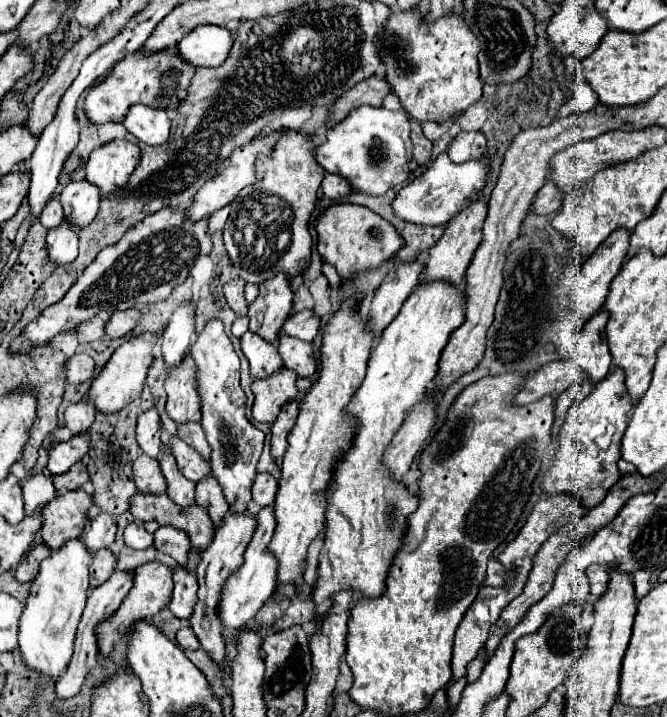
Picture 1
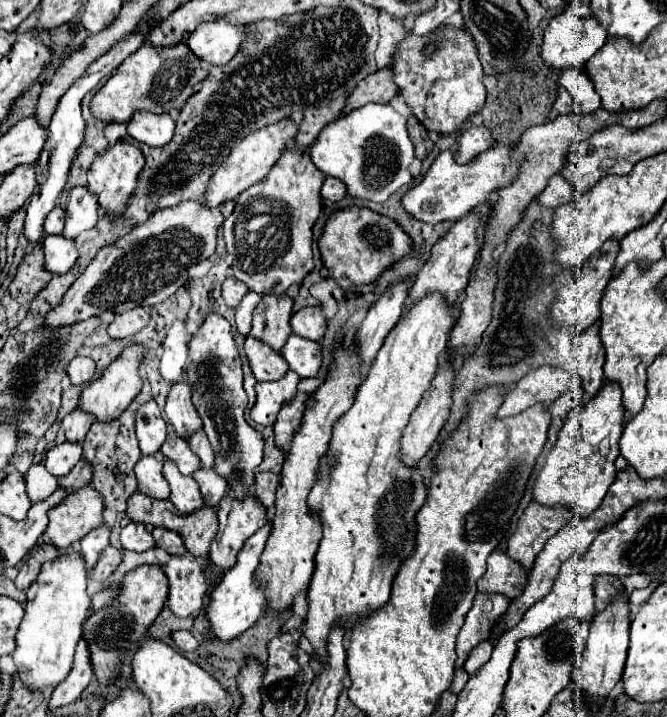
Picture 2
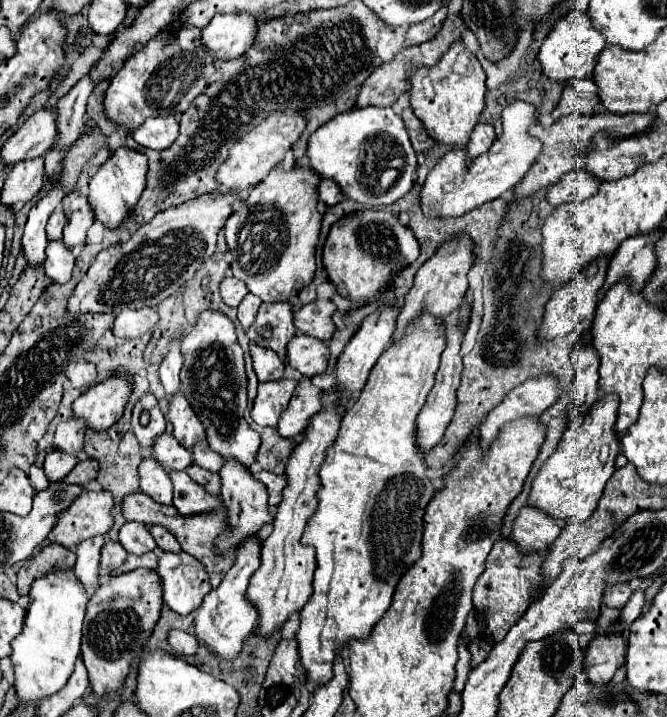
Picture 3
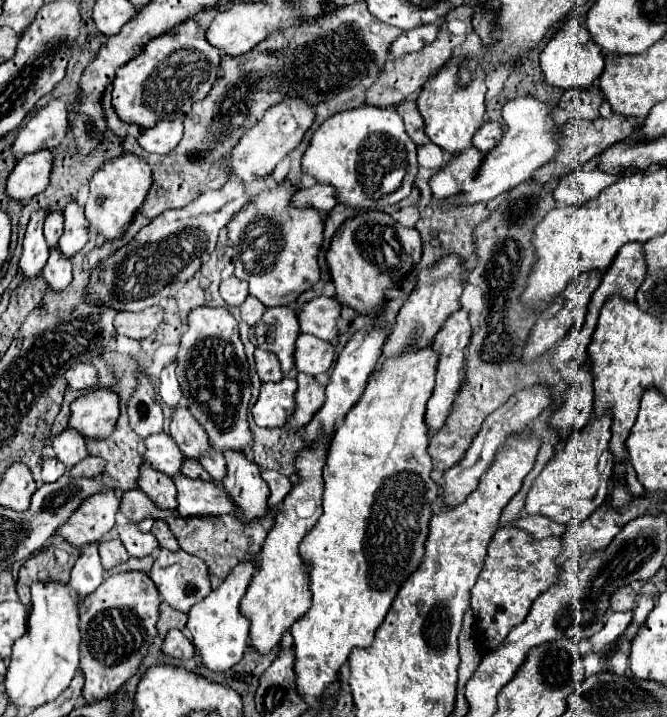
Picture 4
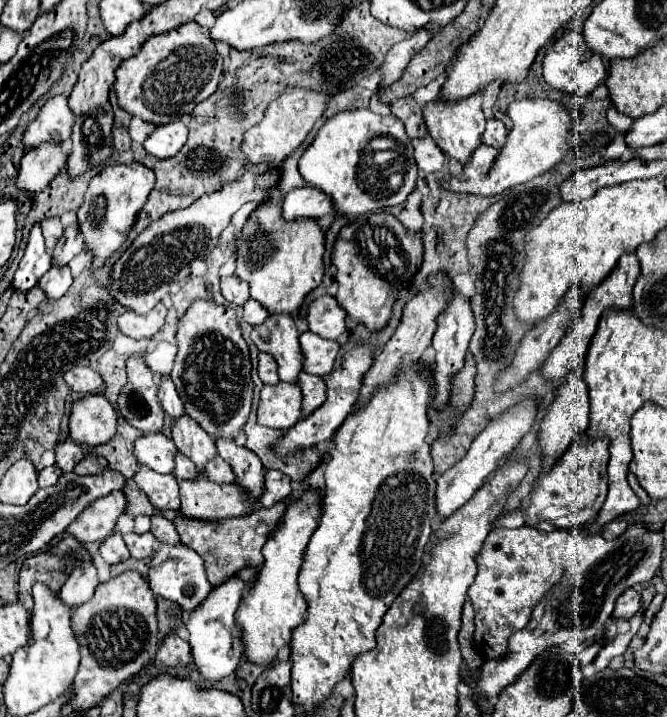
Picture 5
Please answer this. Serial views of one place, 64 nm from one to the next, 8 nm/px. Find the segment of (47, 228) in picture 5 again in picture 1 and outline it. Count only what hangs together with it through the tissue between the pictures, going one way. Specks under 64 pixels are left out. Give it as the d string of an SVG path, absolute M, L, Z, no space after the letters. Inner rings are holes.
M52 198L52 200L48 200L48 204L46 204L44 212L40 214L38 222L40 222L44 228L54 228L54 226L58 226L58 224L62 222L62 218L64 218L64 212L62 212L60 200L58 200L58 198Z

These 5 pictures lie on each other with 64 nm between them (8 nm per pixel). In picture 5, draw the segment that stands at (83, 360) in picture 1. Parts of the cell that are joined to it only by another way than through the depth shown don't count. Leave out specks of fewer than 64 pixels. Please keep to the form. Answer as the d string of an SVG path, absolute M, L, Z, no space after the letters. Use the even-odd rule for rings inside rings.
M76 366L76 368L68 370L64 374L64 380L70 386L70 390L78 392L78 394L92 394L102 384L100 374L88 366Z

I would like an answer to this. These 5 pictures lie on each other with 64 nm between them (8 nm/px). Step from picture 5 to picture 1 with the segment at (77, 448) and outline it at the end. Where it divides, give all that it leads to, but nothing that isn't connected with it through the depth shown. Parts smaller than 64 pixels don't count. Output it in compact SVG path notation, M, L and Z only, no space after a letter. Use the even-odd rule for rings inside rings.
M80 400L80 402L66 408L66 412L64 412L66 426L72 430L72 434L86 432L92 426L94 414L96 414L94 404L90 400Z

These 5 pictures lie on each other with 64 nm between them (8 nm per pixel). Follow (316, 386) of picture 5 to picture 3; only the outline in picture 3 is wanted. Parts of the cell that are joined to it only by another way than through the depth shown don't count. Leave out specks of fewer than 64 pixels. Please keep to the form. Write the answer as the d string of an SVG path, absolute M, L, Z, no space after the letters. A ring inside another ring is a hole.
M302 378L298 382L288 408L280 416L280 436L294 440L294 436L298 436L308 426L308 416L320 408L320 392L320 388L310 384L310 378Z

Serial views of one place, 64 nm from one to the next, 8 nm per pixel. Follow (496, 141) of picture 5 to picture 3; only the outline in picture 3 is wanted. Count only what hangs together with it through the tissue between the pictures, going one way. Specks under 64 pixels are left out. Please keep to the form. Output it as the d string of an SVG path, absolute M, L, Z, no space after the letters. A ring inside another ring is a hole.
M476 124L476 128L470 132L470 138L468 138L468 146L466 146L466 156L472 160L480 154L484 154L492 142L496 140L496 134L494 134L494 128L492 124Z

